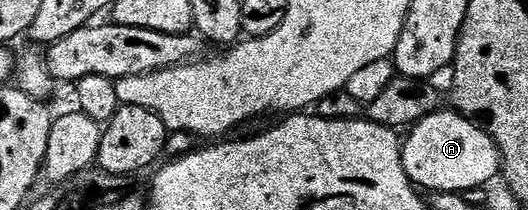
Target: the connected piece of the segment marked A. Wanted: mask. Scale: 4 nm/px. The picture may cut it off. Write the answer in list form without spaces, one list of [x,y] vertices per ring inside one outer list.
[[[447,108],[448,110],[436,110],[425,113],[421,122],[416,123],[407,131],[402,142],[402,153],[404,155],[404,167],[406,176],[413,186],[424,192],[450,192],[451,194],[464,194],[470,189],[485,187],[488,180],[501,173],[502,163],[500,161],[500,150],[496,142],[490,137],[483,126],[475,123],[470,118],[465,118],[459,110]]]

